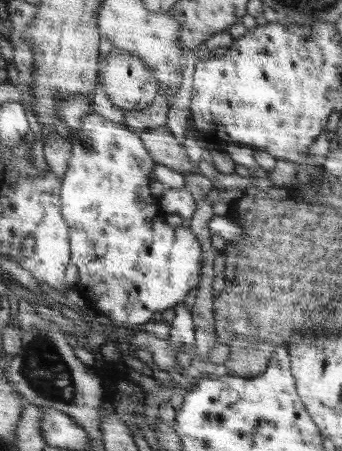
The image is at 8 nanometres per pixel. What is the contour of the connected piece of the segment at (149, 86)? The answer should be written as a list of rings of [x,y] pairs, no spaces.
[[[117,50],[119,58],[109,53],[109,58],[101,63],[99,78],[103,92],[113,106],[118,104],[125,111],[146,109],[159,90],[158,79],[135,53]]]

